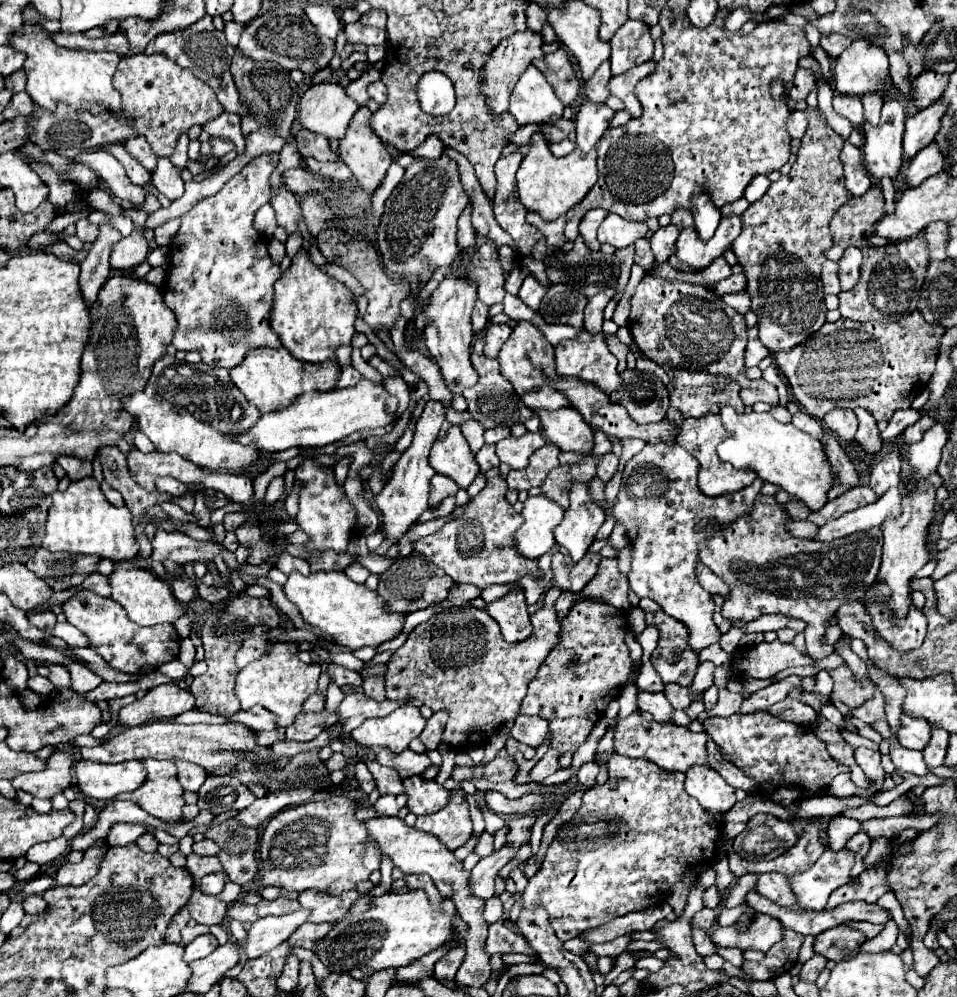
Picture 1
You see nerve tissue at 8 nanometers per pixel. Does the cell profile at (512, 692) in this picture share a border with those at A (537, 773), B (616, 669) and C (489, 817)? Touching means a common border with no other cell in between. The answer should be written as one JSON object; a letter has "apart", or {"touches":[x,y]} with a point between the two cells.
{"A":"apart","B":{"touches":[539,667]},"C":"apart"}

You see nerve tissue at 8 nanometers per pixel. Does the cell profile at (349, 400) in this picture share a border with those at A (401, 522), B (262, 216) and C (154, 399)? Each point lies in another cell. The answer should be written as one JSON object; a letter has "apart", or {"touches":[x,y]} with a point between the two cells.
{"A":"apart","B":"apart","C":{"touches":[244,432]}}

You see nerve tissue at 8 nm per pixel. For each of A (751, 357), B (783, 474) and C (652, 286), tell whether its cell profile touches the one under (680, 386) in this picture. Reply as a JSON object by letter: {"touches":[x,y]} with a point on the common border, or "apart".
{"A":"apart","B":{"touches":[729,406]},"C":{"touches":[714,375]}}

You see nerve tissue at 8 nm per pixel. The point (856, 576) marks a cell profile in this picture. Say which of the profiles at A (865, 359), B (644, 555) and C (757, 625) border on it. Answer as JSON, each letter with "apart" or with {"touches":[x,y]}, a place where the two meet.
{"A":"apart","B":{"touches":[726,528]},"C":{"touches":[781,614]}}

